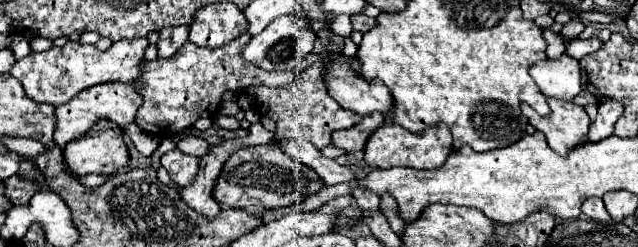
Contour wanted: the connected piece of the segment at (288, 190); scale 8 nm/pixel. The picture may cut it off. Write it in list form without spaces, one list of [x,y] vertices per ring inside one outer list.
[[[268,143],[238,149],[226,159],[214,187],[214,199],[222,207],[254,209],[254,215],[260,217],[262,211],[296,205],[310,197],[312,193],[318,193],[322,187],[324,181],[314,173],[314,169],[292,159],[288,153],[280,149],[278,143]]]

